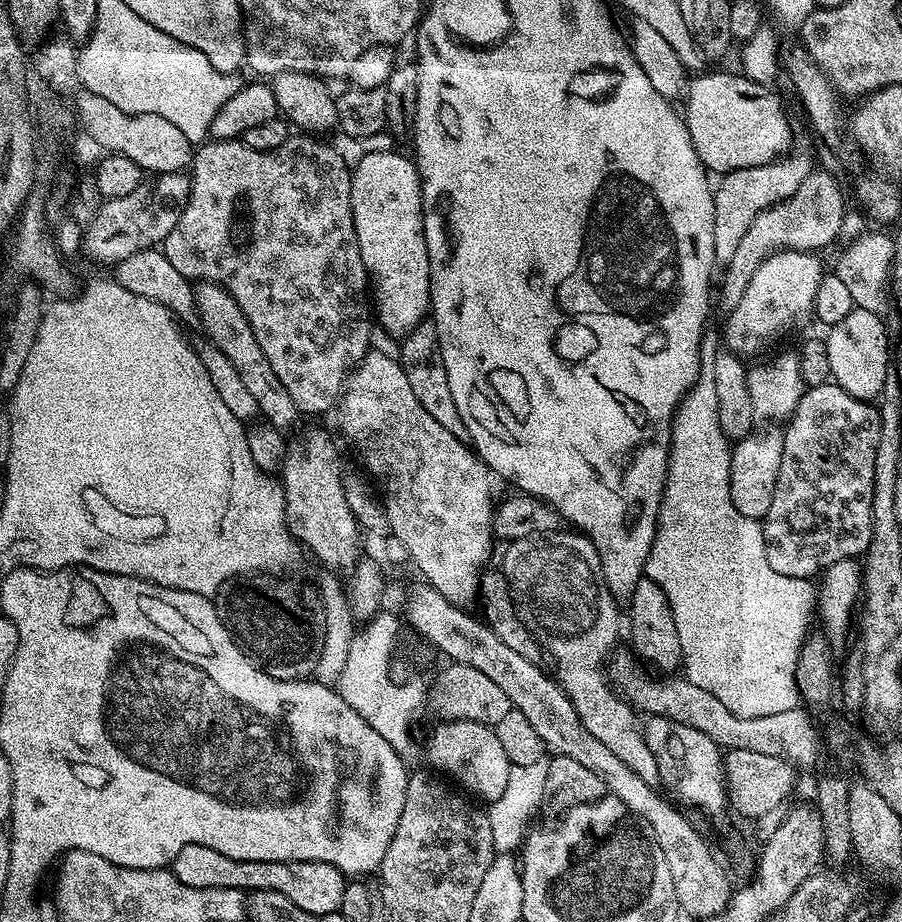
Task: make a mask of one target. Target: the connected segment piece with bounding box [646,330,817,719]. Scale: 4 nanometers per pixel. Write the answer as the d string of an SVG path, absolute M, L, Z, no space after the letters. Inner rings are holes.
M712 330L705 331L700 339L700 372L692 388L685 396L680 397L680 404L676 407L676 413L672 419L672 441L668 443L668 481L664 483L664 497L660 503L660 513L656 523L656 537L652 543L652 549L648 555L646 565L647 579L658 582L662 586L662 594L670 602L670 610L674 614L674 626L678 626L678 642L682 646L682 676L685 680L700 686L709 694L742 718L762 718L763 715L779 714L784 710L790 710L801 703L800 691L796 685L796 667L798 666L798 654L804 645L804 639L810 635L808 619L814 616L814 601L817 589L811 579L803 580L786 574L778 574L774 566L770 566L768 552L764 549L764 525L754 518L746 518L746 514L738 514L734 510L734 502L730 498L730 462L732 461L733 445L728 436L722 434L722 424L718 422L718 393L714 386L714 362L717 354L722 351L718 343L718 336Z

